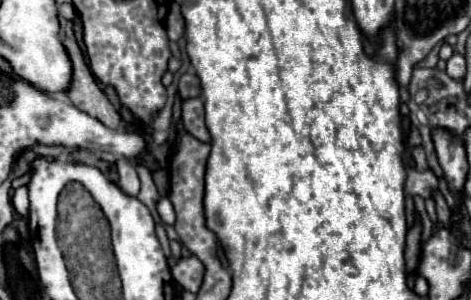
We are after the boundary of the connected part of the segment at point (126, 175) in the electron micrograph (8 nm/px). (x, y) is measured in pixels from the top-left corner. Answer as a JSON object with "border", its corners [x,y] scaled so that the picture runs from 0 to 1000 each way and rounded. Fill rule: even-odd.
{"border":[[[253,530],[248,537],[248,577],[253,577],[253,630],[265,637],[270,650],[295,650],[299,610],[295,610],[295,583],[282,557],[282,543],[274,543],[274,530]]]}

